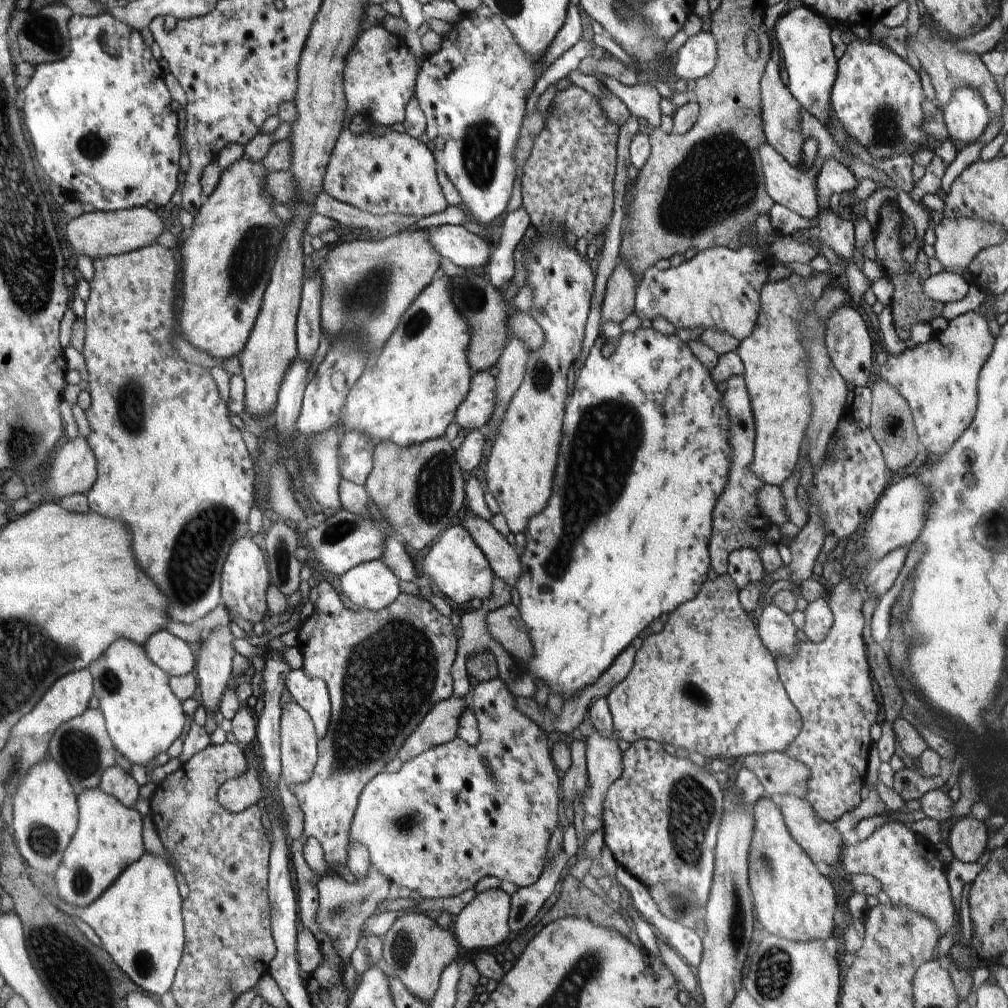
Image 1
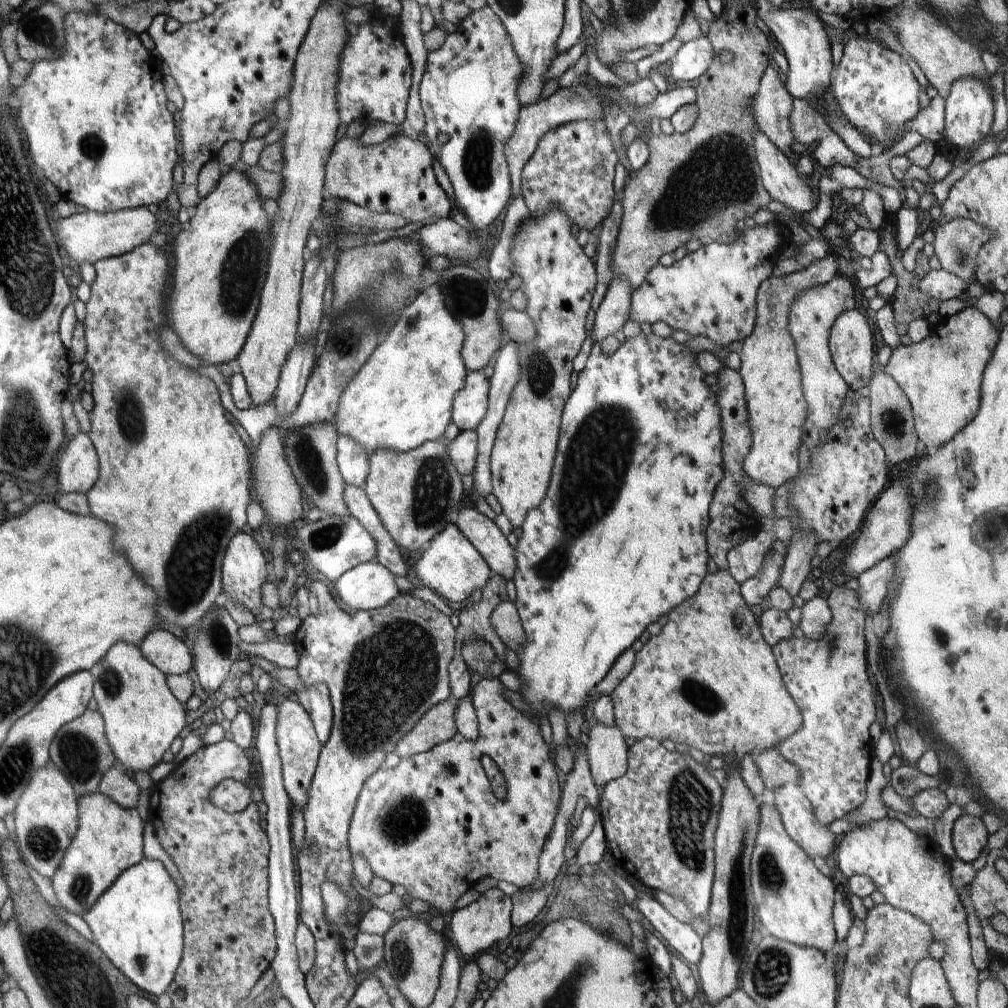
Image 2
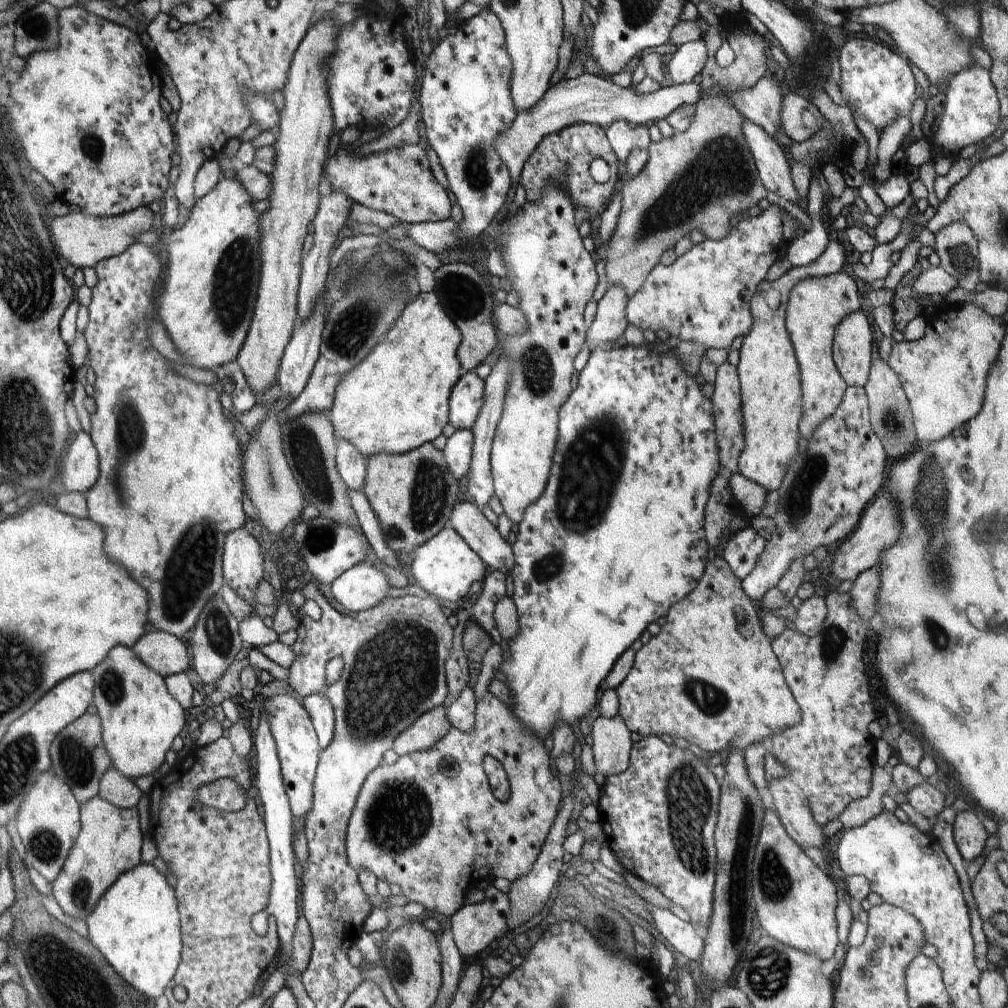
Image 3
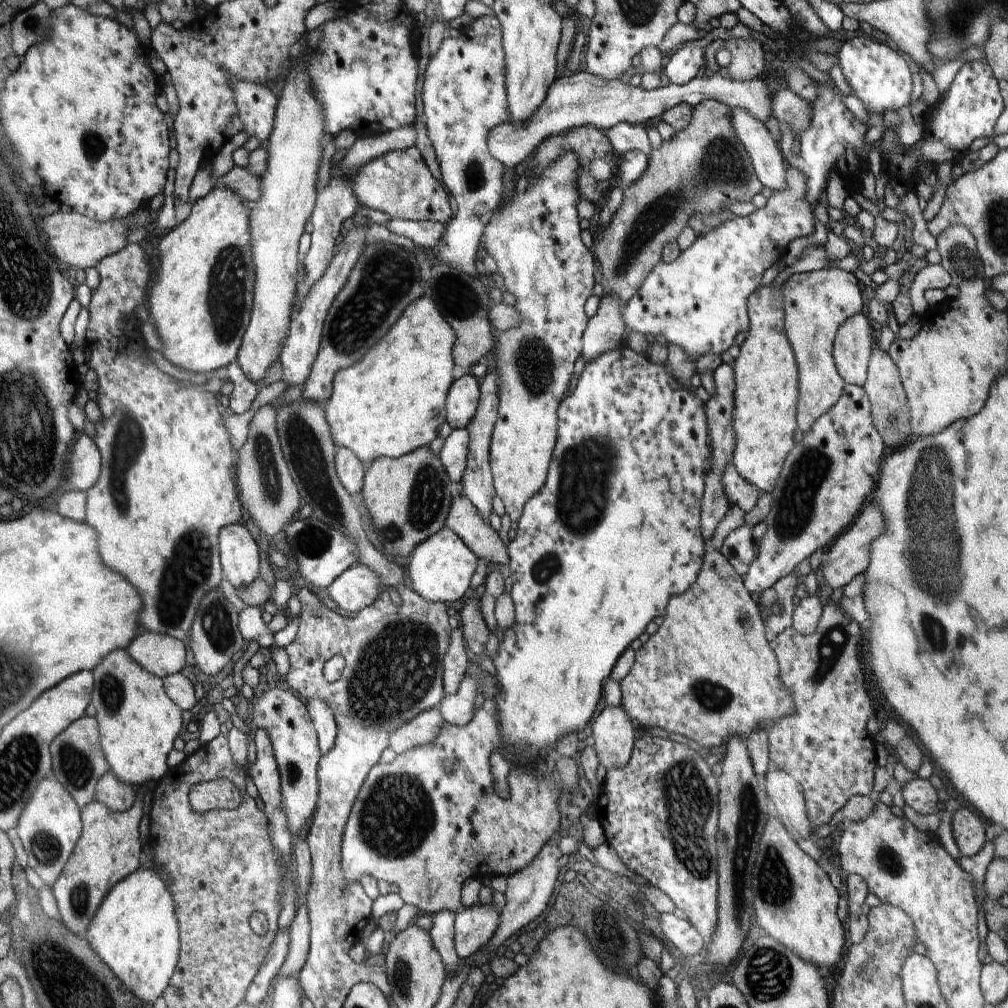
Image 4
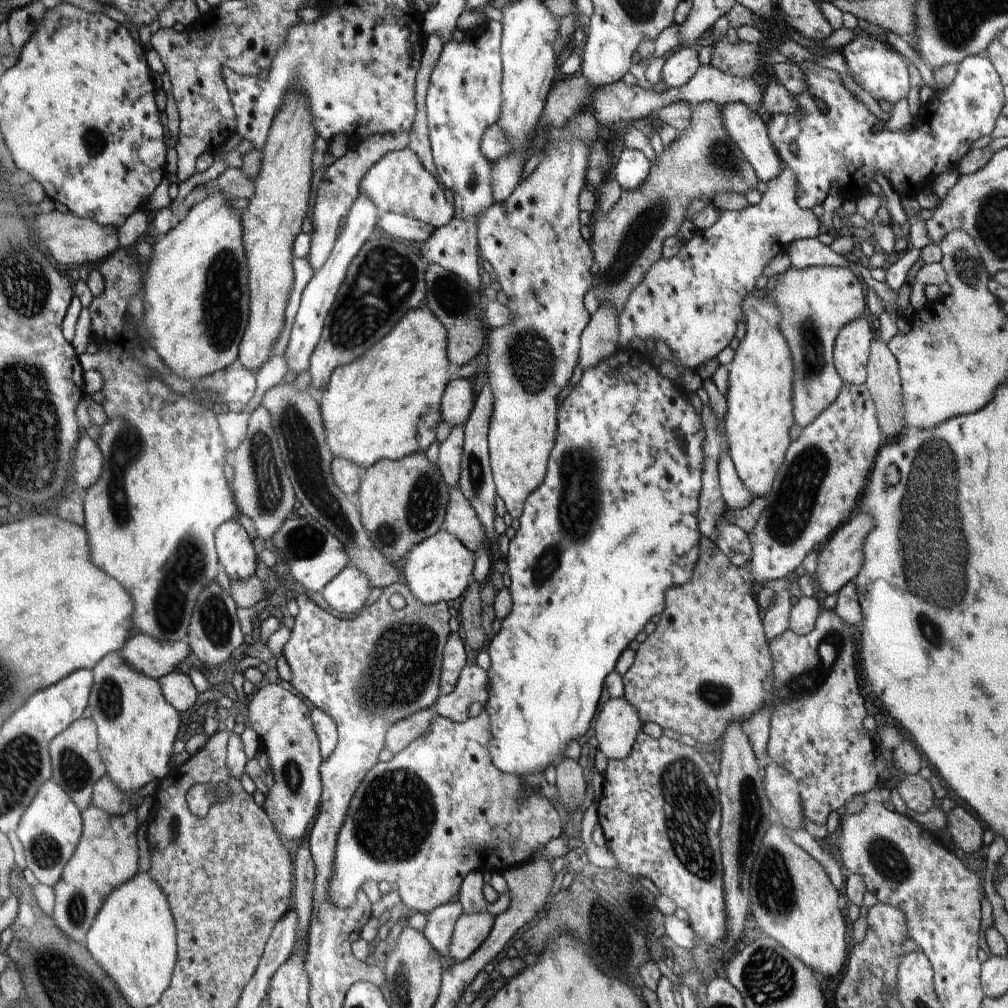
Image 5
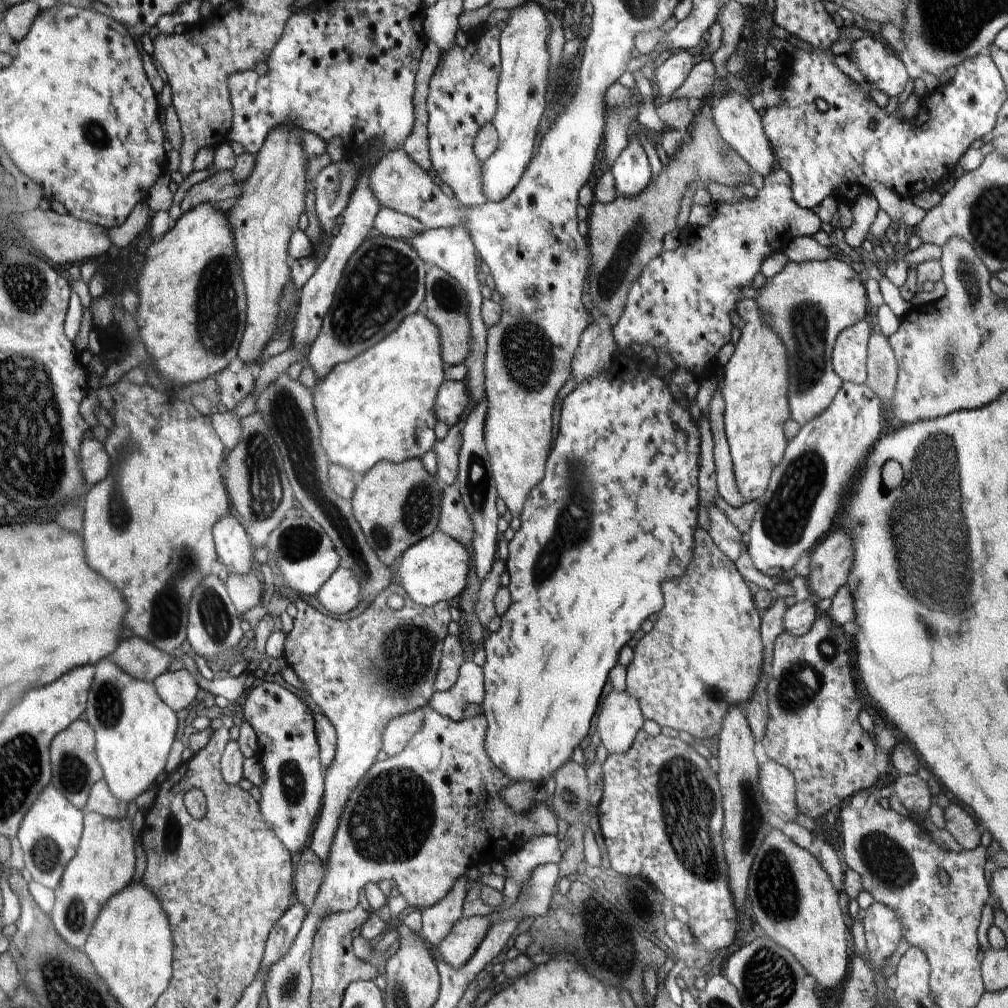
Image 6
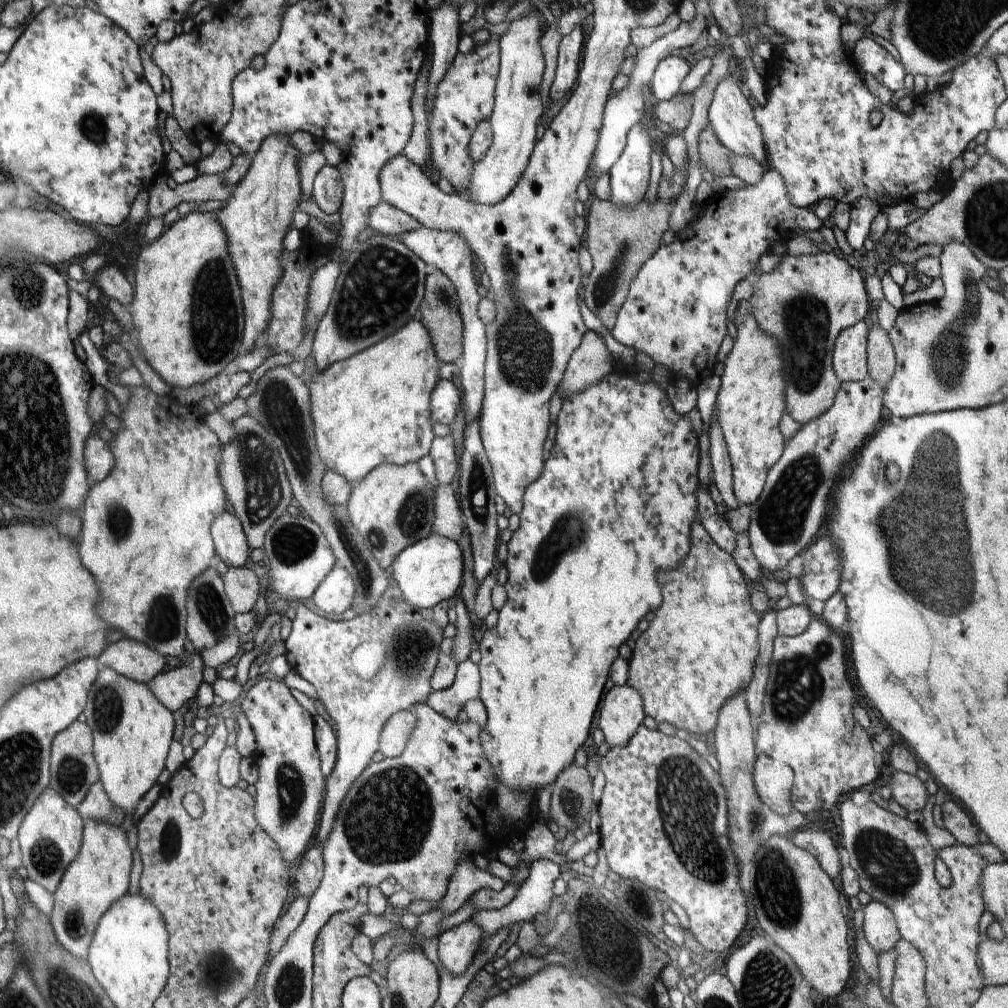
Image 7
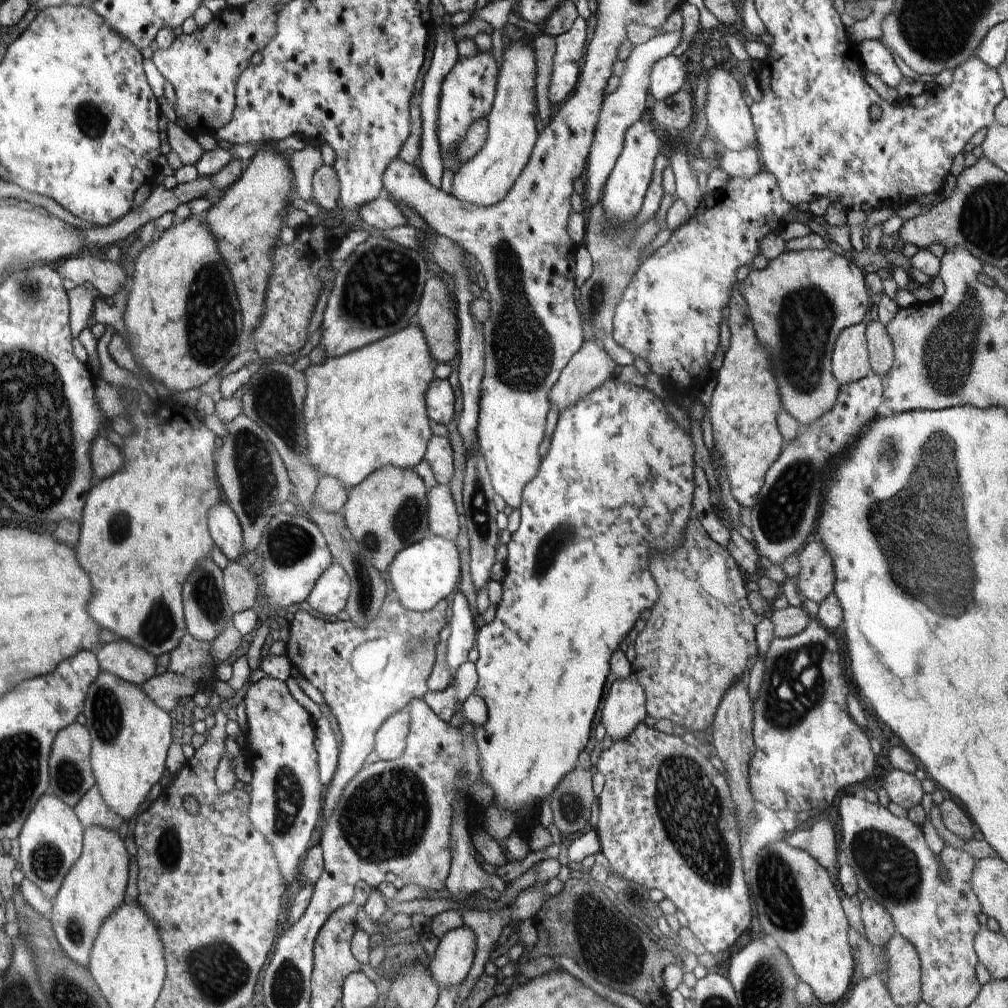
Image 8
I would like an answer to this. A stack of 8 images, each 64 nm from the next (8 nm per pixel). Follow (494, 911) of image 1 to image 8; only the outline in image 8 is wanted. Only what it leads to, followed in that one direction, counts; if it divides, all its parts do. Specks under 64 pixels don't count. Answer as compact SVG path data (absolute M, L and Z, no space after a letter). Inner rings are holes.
M466 924L439 939L434 960L428 965L439 988L461 984L472 968L476 947L476 936Z

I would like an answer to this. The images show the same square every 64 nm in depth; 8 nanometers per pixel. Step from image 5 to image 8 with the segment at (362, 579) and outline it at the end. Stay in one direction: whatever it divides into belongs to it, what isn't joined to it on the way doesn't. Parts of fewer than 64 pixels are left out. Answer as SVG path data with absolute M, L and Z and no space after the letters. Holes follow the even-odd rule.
M333 562L312 588L307 598L308 604L322 614L344 615L350 590L352 586L348 574L338 563Z

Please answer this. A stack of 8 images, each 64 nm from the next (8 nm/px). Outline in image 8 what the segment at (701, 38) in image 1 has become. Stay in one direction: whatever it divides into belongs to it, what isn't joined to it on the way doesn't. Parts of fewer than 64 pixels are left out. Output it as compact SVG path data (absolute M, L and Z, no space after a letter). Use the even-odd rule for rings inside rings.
M668 55L658 60L650 72L650 94L656 101L664 100L676 94L686 85L686 69L675 55Z

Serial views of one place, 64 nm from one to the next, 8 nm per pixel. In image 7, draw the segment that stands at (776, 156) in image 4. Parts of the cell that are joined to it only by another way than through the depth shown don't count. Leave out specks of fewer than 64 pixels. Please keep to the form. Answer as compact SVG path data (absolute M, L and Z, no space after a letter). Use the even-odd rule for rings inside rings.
M731 75L722 78L718 82L718 86L714 89L714 98L712 104L708 107L708 120L716 138L730 150L730 152L738 156L749 156L755 159L758 164L767 168L766 158L768 152L762 130L754 118L752 106L748 104L748 100L744 97L742 90L738 87L736 80Z

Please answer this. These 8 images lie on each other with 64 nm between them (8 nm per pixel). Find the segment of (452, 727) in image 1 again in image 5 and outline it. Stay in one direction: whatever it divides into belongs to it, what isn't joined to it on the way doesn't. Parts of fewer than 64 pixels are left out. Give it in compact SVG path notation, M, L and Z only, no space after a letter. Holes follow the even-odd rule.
M432 708L423 709L395 723L386 732L385 748L393 755L404 751L404 748L429 730L431 718L435 715Z

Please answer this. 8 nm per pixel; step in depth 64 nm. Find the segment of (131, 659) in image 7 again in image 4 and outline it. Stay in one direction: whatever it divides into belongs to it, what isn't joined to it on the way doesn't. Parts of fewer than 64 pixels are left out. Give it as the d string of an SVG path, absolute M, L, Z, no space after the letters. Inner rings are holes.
M138 634L126 650L136 664L160 679L180 673L186 666L184 643L166 634Z

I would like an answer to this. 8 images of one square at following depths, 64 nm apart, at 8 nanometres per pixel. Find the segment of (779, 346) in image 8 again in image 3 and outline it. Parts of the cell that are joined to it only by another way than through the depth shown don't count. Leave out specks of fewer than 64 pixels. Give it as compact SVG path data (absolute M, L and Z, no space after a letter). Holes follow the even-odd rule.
M840 271L830 276L800 280L788 298L785 326L800 368L802 392L802 418L798 426L799 433L808 442L814 438L812 434L816 428L820 428L826 418L836 414L848 388L834 364L832 342L840 320L861 310L858 289L854 278Z

